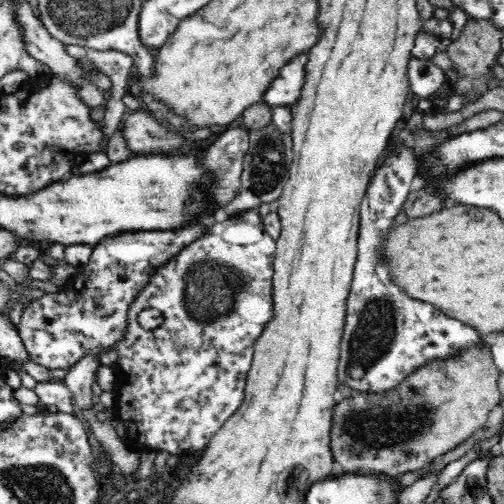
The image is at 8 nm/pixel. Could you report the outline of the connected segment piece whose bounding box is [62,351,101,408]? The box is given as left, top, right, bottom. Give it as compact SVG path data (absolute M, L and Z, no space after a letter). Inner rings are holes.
M86 351L68 370L64 383L73 394L75 407L92 407L92 384L96 379L96 371L101 366L98 354Z

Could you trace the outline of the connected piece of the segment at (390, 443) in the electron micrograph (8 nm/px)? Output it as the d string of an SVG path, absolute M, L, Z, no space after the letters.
M480 334L482 343L462 347L455 353L430 359L410 371L389 391L356 391L347 398L338 397L332 417L330 448L333 460L342 465L346 473L370 471L388 476L404 475L429 465L437 457L460 446L469 437L485 428L488 414L502 402L500 376L492 356L493 334Z

